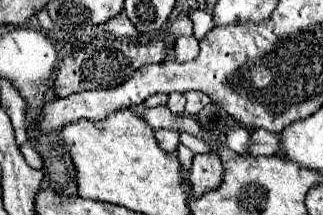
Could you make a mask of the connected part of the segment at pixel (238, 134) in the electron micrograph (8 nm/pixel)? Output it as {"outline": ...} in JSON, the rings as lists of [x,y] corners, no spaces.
{"outline":[[[236,125],[228,131],[228,137],[226,137],[228,149],[232,149],[238,155],[248,155],[248,145],[250,145],[250,131],[246,127]]]}

